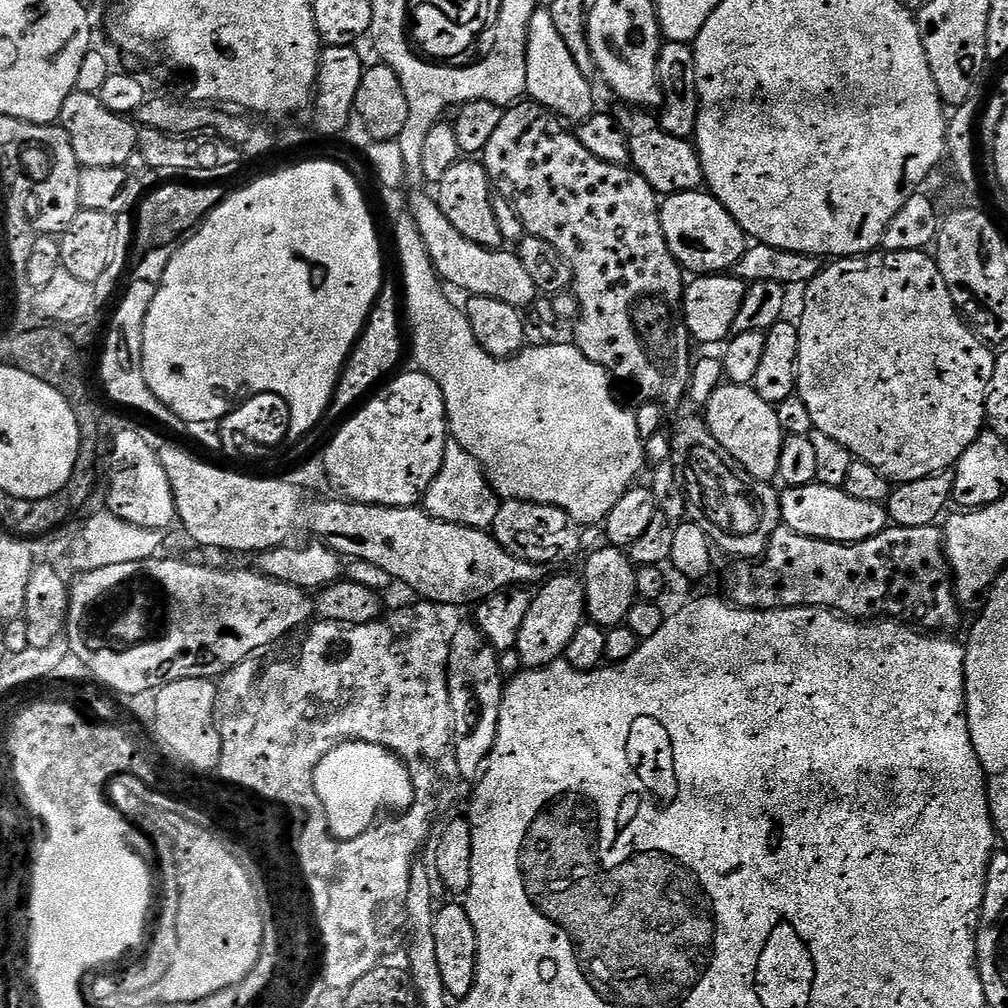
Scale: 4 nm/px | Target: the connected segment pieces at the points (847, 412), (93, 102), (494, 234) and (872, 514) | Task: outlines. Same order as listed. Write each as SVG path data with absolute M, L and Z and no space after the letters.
M877 250L866 256L836 258L829 266L821 267L820 273L803 289L804 313L798 319L800 341L798 342L798 366L796 367L796 390L810 410L815 431L834 438L857 460L874 466L883 476L896 484L914 482L918 478L939 476L947 473L962 458L965 450L985 431L988 419L988 391L994 378L997 353L966 323L956 303L952 301L946 278L938 270L935 259L927 251L886 252Z
M74 91L66 98L60 111L59 123L70 138L74 152L81 165L87 168L123 168L130 154L138 150L140 133L137 125L127 116L106 110L97 94Z
M461 158L442 178L435 189L434 199L442 214L450 218L450 226L454 226L458 234L483 248L500 250L505 247L506 242L498 230L498 218L494 216L494 185L479 159Z
M819 482L797 488L785 487L780 492L780 518L783 527L798 534L839 544L857 544L869 540L890 524L884 504L861 502L843 488L826 486Z

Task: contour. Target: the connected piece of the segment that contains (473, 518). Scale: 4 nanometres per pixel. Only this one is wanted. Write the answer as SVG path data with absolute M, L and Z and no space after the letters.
M449 439L443 454L442 470L428 488L424 508L436 520L468 528L491 529L500 510L501 501L491 488L483 472L483 464L470 454L457 440Z

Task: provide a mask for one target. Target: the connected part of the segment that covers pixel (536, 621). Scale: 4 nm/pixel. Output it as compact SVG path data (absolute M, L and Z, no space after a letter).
M579 575L545 579L538 591L533 595L532 605L515 646L515 651L520 652L523 667L528 670L546 668L549 664L557 663L565 655L578 630L586 623L588 615L584 581Z

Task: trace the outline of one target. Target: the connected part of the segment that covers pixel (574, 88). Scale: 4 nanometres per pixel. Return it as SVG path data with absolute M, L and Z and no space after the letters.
M547 7L537 8L530 20L528 31L528 53L526 54L527 95L535 103L549 108L565 121L583 122L593 115L592 88L588 85L589 77L574 62L574 54L566 46L551 11Z

